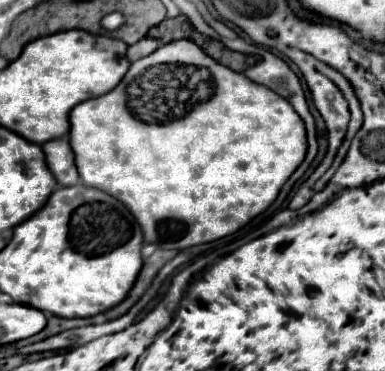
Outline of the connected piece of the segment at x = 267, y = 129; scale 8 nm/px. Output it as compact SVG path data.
M176 40L176 42L160 46L146 58L140 58L138 62L134 62L130 70L126 72L126 76L122 78L122 82L114 90L110 90L108 94L100 98L92 98L92 100L78 104L70 112L70 136L68 138L74 150L74 156L76 156L76 168L78 168L82 184L90 188L98 188L102 192L110 192L110 196L114 196L116 200L122 200L122 204L126 204L126 208L138 220L142 234L144 234L144 242L146 244L154 242L166 250L184 250L184 248L206 244L206 242L212 242L212 240L218 240L218 238L224 238L236 232L242 224L246 224L250 218L264 212L276 200L282 184L290 178L290 174L300 166L300 162L306 156L306 128L302 120L298 120L298 114L294 112L294 108L290 108L290 104L282 100L282 96L278 96L276 92L270 92L270 88L262 88L262 84L254 84L252 80L246 80L246 76L218 64L216 60L210 60L210 56L206 56L202 48L198 48L192 40Z

